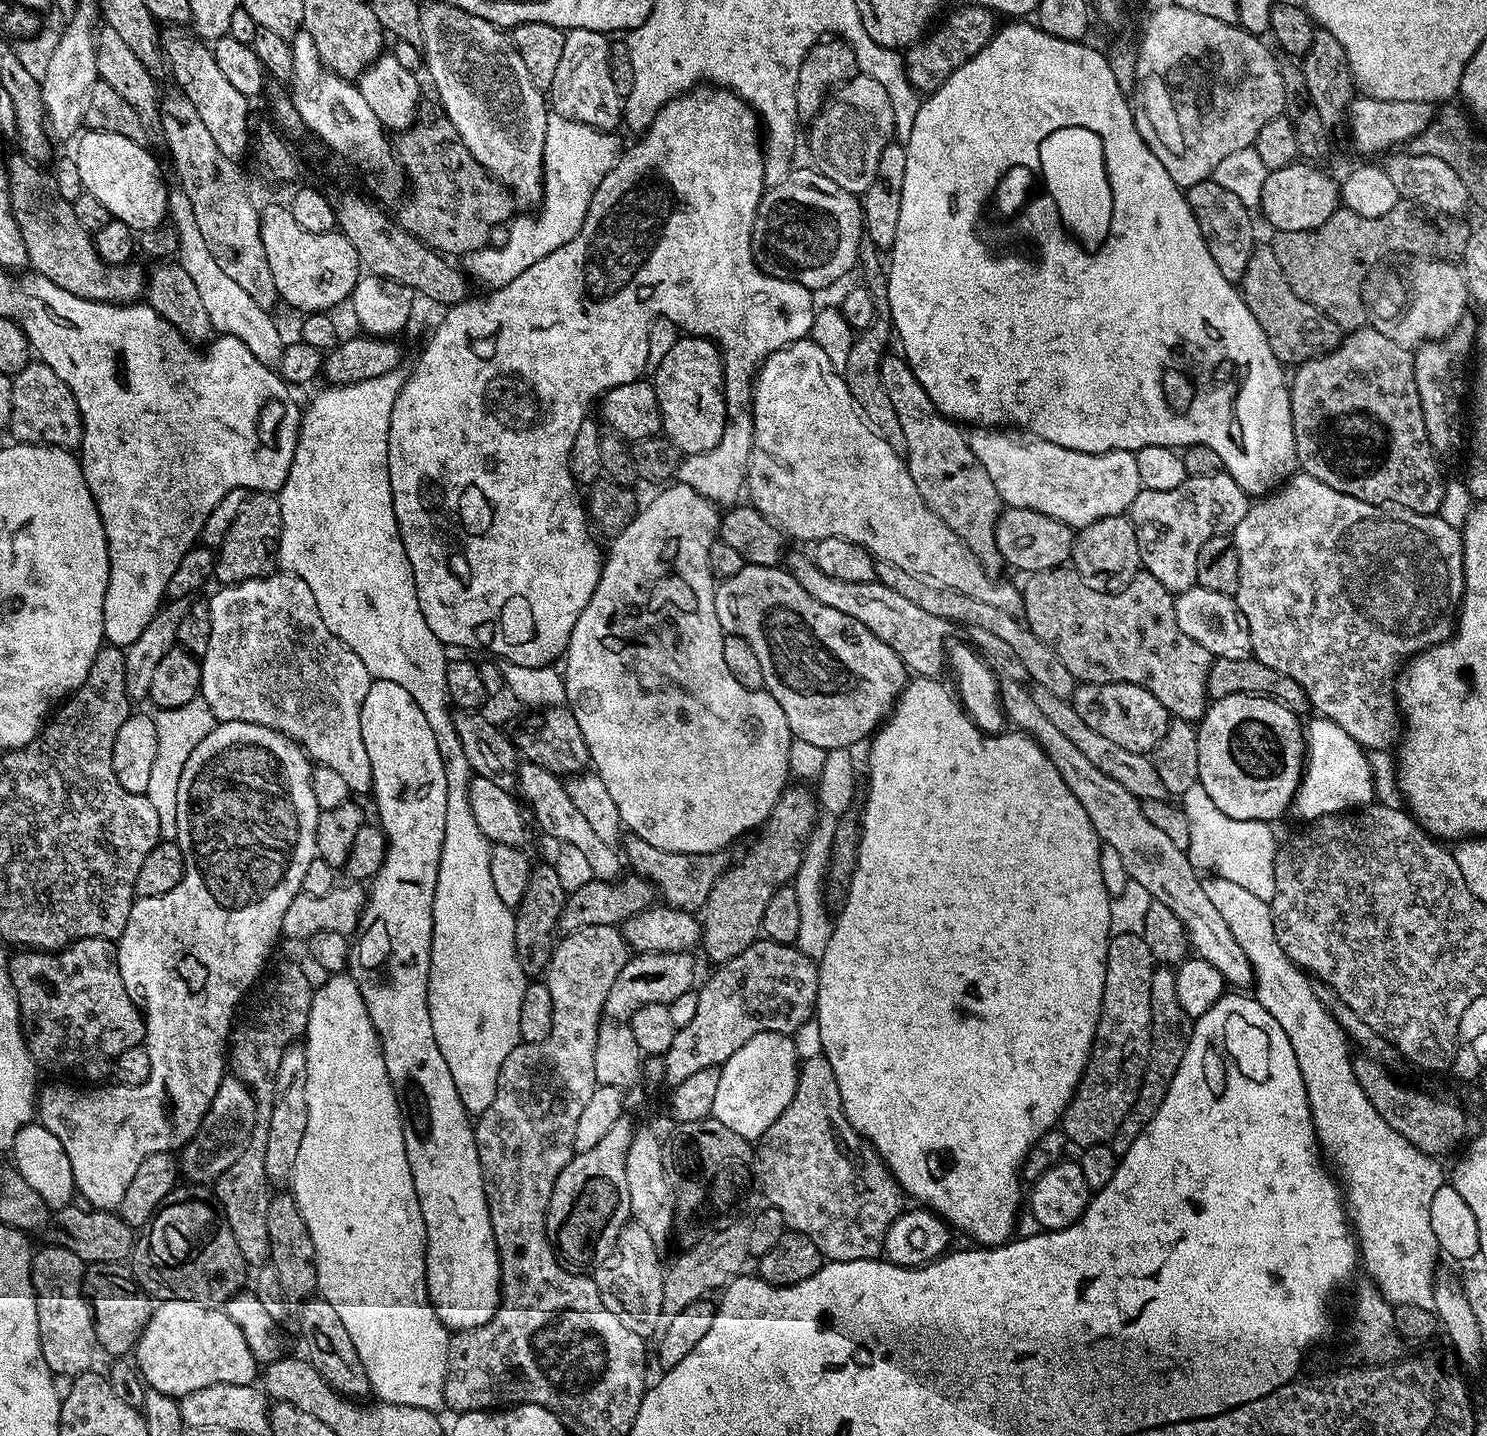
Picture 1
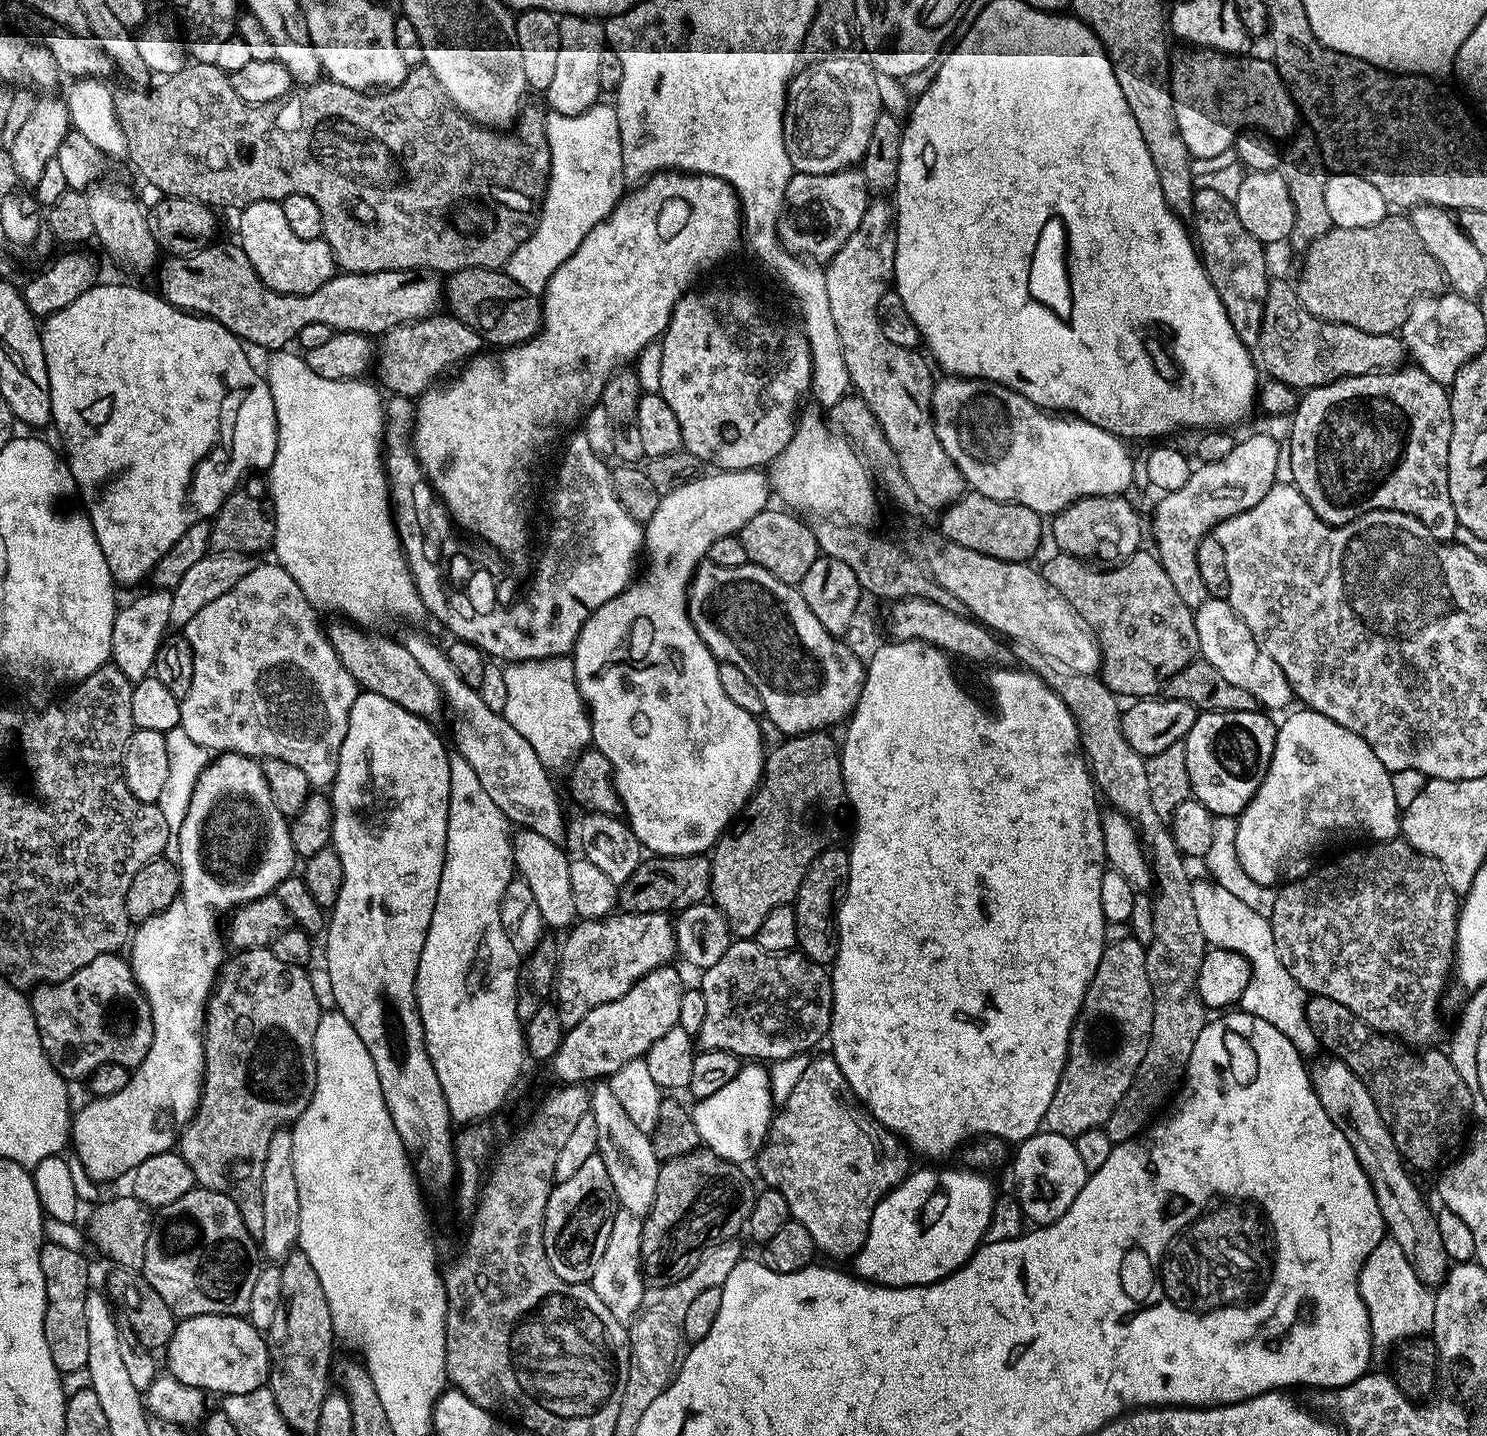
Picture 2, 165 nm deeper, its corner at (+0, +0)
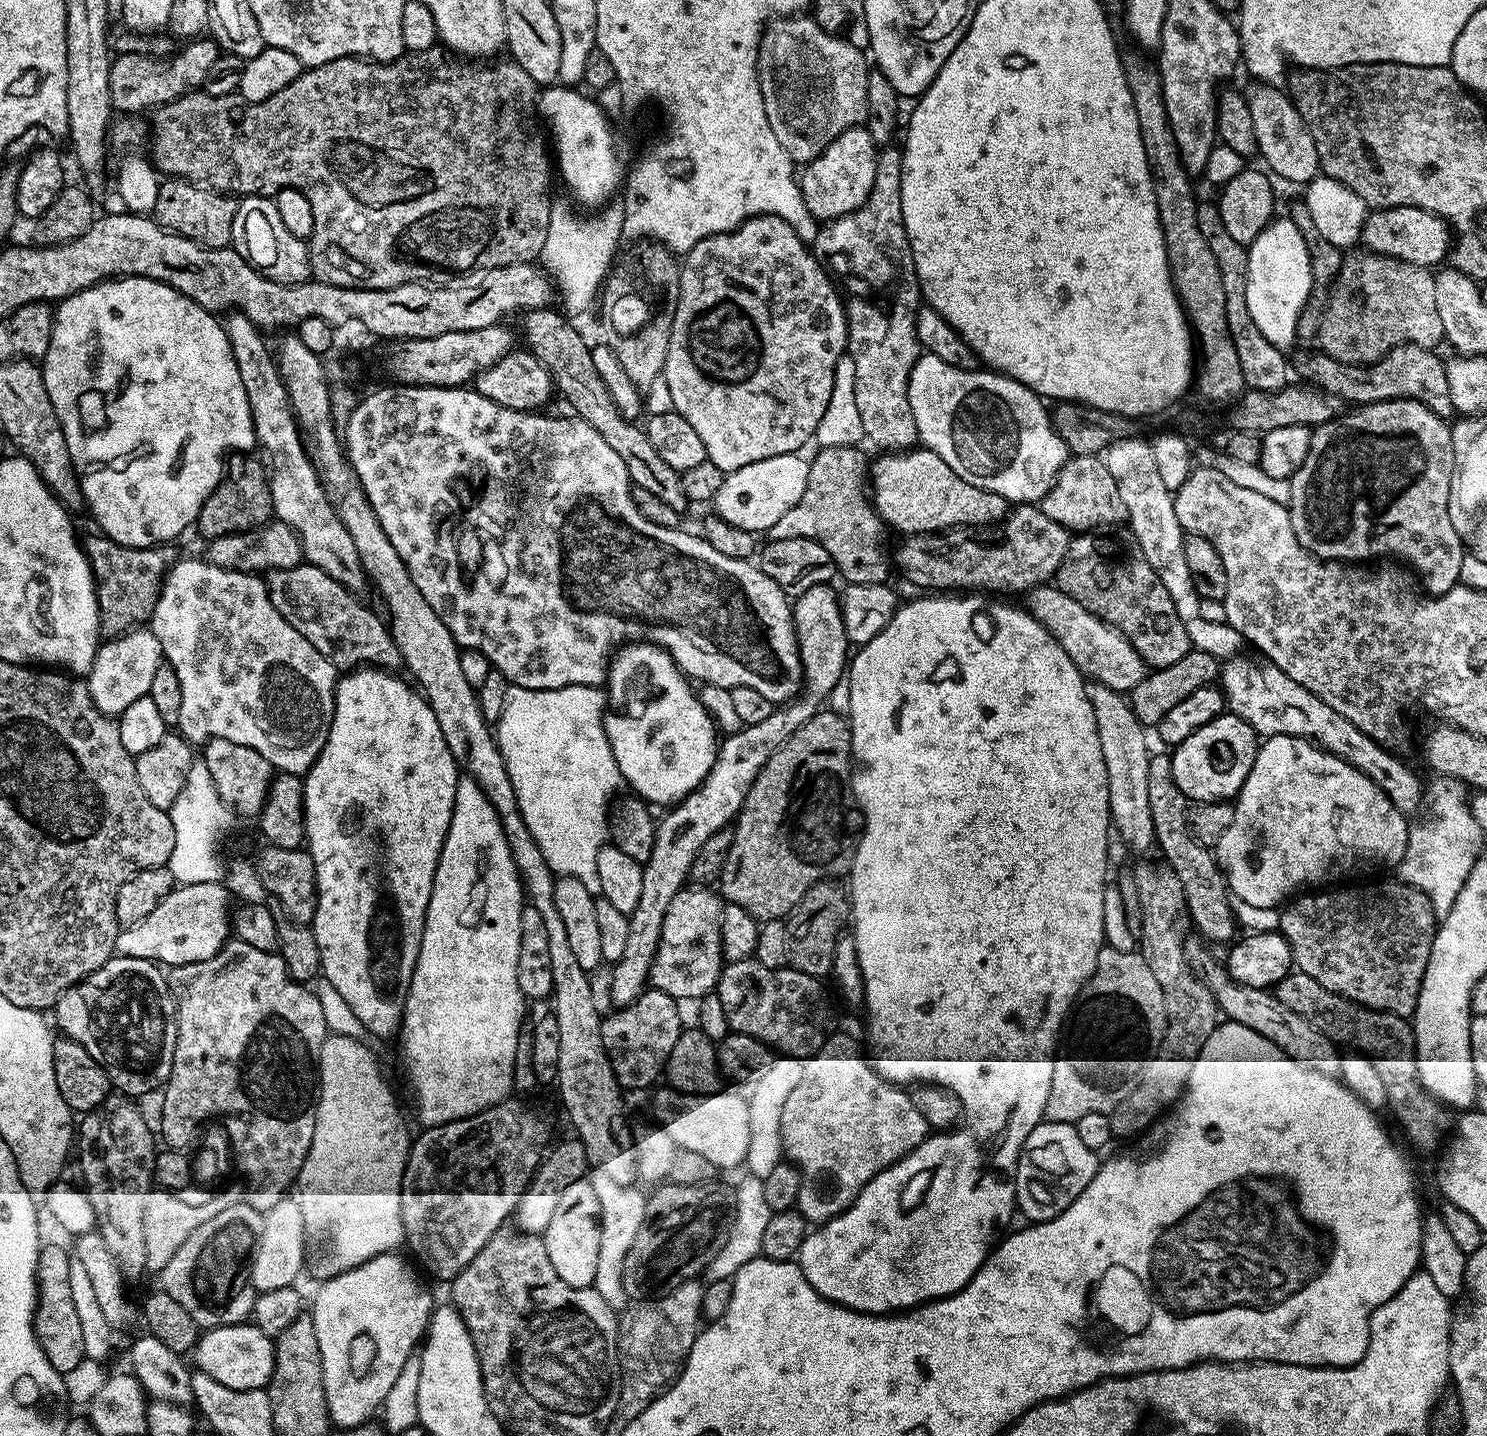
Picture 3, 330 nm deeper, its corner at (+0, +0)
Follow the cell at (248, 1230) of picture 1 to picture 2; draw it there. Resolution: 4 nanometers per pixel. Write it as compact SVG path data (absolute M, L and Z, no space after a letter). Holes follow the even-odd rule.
M271 947L246 948L229 955L220 965L220 974L216 978L216 984L212 988L212 994L208 997L208 1006L204 1009L204 1082L200 1085L200 1105L196 1108L191 1120L184 1125L178 1136L178 1151L190 1166L197 1185L201 1188L209 1188L215 1192L227 1192L233 1202L238 1206L242 1214L242 1222L246 1222L246 1230L251 1236L257 1238L262 1234L262 1166L266 1162L266 1146L270 1146L270 1138L275 1132L281 1131L285 1126L291 1125L299 1116L302 1107L301 1101L296 1101L296 1092L311 1094L316 1085L316 1059L314 1058L314 1030L320 1021L321 1009L314 998L313 987L310 986L310 978L304 968L290 966L282 962ZM260 1092L276 1092L280 1100L272 1096L263 1096Z

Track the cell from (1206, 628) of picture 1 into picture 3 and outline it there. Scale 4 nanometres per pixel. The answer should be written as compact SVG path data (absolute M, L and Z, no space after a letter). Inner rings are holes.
M1241 658L1229 659L1227 663L1223 665L1218 680L1222 685L1222 691L1226 697L1227 711L1231 713L1231 715L1242 718L1242 722L1249 724L1249 726L1255 730L1257 737L1305 737L1311 740L1312 743L1318 744L1321 748L1326 749L1330 754L1334 754L1346 762L1350 762L1350 766L1362 770L1362 774L1366 774L1366 778L1373 780L1374 783L1387 794L1390 798L1390 802L1394 802L1394 806L1399 812L1411 814L1411 812L1419 806L1420 780L1394 753L1392 753L1395 751L1389 750L1383 744L1379 744L1374 738L1362 734L1362 730L1358 730L1358 726L1354 726L1354 722L1342 718L1342 714L1338 714L1338 710L1330 710L1330 706L1326 706L1326 702L1322 702L1322 698L1310 694L1310 690L1306 690L1306 686L1298 686L1298 682L1294 682L1294 678L1290 678L1286 675L1278 665L1271 662L1264 662L1264 665L1260 665L1255 664L1252 660L1240 659Z

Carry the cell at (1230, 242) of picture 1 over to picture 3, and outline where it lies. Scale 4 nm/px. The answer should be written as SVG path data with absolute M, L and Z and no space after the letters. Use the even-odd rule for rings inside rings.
M1197 203L1198 230L1202 230L1202 238L1206 238L1206 246L1210 246L1214 254L1214 262L1218 262L1218 270L1222 274L1222 290L1226 290L1226 318L1228 329L1234 342L1234 350L1238 350L1238 366L1242 366L1242 378L1251 390L1277 392L1288 387L1288 360L1283 351L1275 348L1262 335L1262 330L1254 326L1254 318L1250 318L1250 310L1246 310L1246 270L1248 269L1247 247L1234 238L1230 238L1226 226L1222 226L1220 209L1215 203Z

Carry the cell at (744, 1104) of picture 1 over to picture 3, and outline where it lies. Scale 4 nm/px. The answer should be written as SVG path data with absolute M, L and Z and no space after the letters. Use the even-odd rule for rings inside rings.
M664 1086L664 1089L652 1100L652 1112L656 1115L655 1123L664 1128L666 1134L670 1134L677 1149L685 1148L686 1150L694 1150L694 1154L702 1154L702 1158L714 1162L714 1166L718 1170L738 1166L740 1168L745 1163L750 1141L750 1110L748 1109L748 1101L743 1095L740 1097L736 1092L721 1090L712 1092L709 1096L690 1096Z

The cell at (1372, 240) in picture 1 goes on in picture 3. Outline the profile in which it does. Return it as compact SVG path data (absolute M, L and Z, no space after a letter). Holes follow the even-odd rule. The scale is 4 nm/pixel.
M1359 251L1345 255L1344 265L1328 293L1328 305L1316 335L1319 351L1338 362L1367 366L1399 344L1435 349L1436 343L1444 340L1442 317L1434 299L1435 275L1405 260Z

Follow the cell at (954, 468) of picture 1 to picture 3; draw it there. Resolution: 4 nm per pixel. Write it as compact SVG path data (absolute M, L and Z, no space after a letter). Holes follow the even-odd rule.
M888 146L877 155L876 173L874 174L874 186L860 208L845 216L839 216L836 220L829 220L817 231L814 251L817 260L825 265L833 277L838 281L842 289L843 299L846 301L848 314L848 347L847 355L854 362L854 402L858 402L858 418L862 418L862 430L867 439L872 439L880 447L880 450L907 450L917 443L918 437L914 426L914 414L910 414L910 398L908 397L908 378L910 370L916 365L917 358L922 354L922 349L916 331L914 330L914 318L922 303L920 280L916 276L916 267L912 257L912 241L906 234L906 226L902 218L902 166L904 165L904 154L899 147Z

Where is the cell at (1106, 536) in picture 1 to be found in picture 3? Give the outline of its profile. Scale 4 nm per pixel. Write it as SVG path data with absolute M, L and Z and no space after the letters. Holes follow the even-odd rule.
M1072 456L1068 459L1038 502L1038 507L1046 514L1046 518L1054 518L1054 522L1072 534L1116 526L1126 516L1122 494L1118 494L1114 477L1110 470L1106 470L1100 456Z

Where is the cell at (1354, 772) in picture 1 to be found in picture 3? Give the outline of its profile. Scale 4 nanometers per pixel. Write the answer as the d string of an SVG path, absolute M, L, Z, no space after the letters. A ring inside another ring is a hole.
M1302 736L1267 737L1257 747L1254 766L1234 803L1234 822L1218 838L1214 855L1231 895L1250 902L1250 906L1275 908L1301 890L1327 885L1324 884L1327 880L1343 881L1340 879L1355 868L1367 864L1399 865L1406 854L1410 824L1404 821L1405 813L1399 812L1387 794L1366 778L1362 770Z

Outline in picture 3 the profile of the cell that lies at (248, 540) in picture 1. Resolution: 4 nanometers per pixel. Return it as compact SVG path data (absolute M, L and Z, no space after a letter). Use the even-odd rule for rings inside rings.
M236 450L227 457L224 474L218 486L210 494L210 498L206 498L194 525L195 531L200 531L205 541L222 538L222 534L248 532L252 528L261 528L263 524L273 519L268 473L261 457L252 455L256 454Z

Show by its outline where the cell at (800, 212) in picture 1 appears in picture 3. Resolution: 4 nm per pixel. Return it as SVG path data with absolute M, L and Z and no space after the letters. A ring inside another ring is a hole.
M857 126L846 129L818 158L803 165L804 173L799 173L798 183L806 210L818 222L836 220L839 216L850 214L864 204L874 186L878 145L870 138L867 127Z

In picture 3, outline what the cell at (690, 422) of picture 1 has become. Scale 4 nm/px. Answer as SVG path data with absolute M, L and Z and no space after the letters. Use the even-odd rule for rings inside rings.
M751 216L734 230L702 238L702 242L698 242L683 257L678 306L674 310L672 341L666 350L663 375L666 386L670 386L673 409L682 414L682 418L686 418L690 426L694 426L698 438L702 438L702 446L706 446L707 460L714 462L718 470L727 474L742 466L750 466L750 462L762 462L762 458L799 453L800 447L815 437L818 422L822 422L822 414L826 414L826 406L830 406L830 394L834 390L834 370L845 356L847 347L848 314L837 281L830 275L827 267L817 260L815 251L804 244L802 238L798 238L796 231L782 218Z

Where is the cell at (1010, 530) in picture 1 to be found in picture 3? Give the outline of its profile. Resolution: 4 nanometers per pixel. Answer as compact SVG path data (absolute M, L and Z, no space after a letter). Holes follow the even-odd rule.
M913 446L907 450L888 450L870 464L870 499L885 525L897 528L900 534L917 532L942 532L945 528L961 526L991 526L1000 523L1010 511L1010 501L1002 498L1002 494L994 494L990 490L982 490L978 486L970 486L966 478L958 478L938 454L934 454L923 446Z

